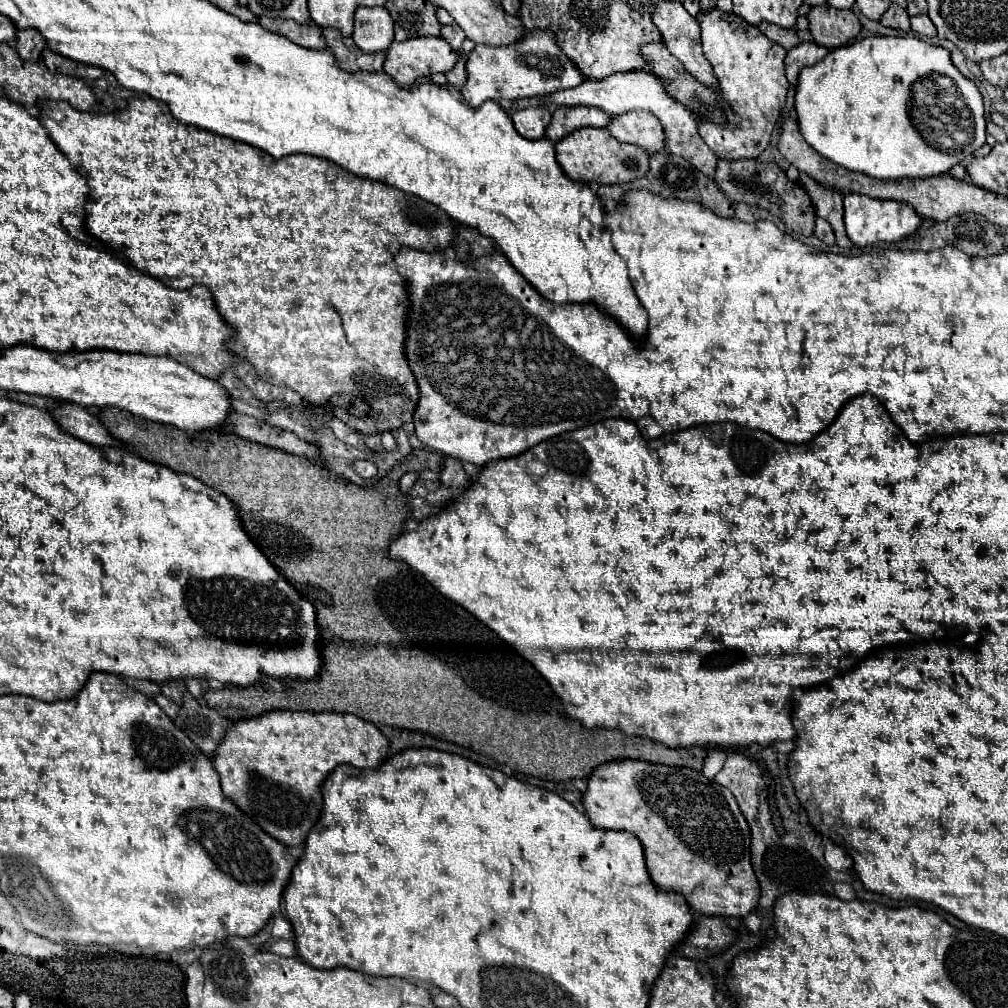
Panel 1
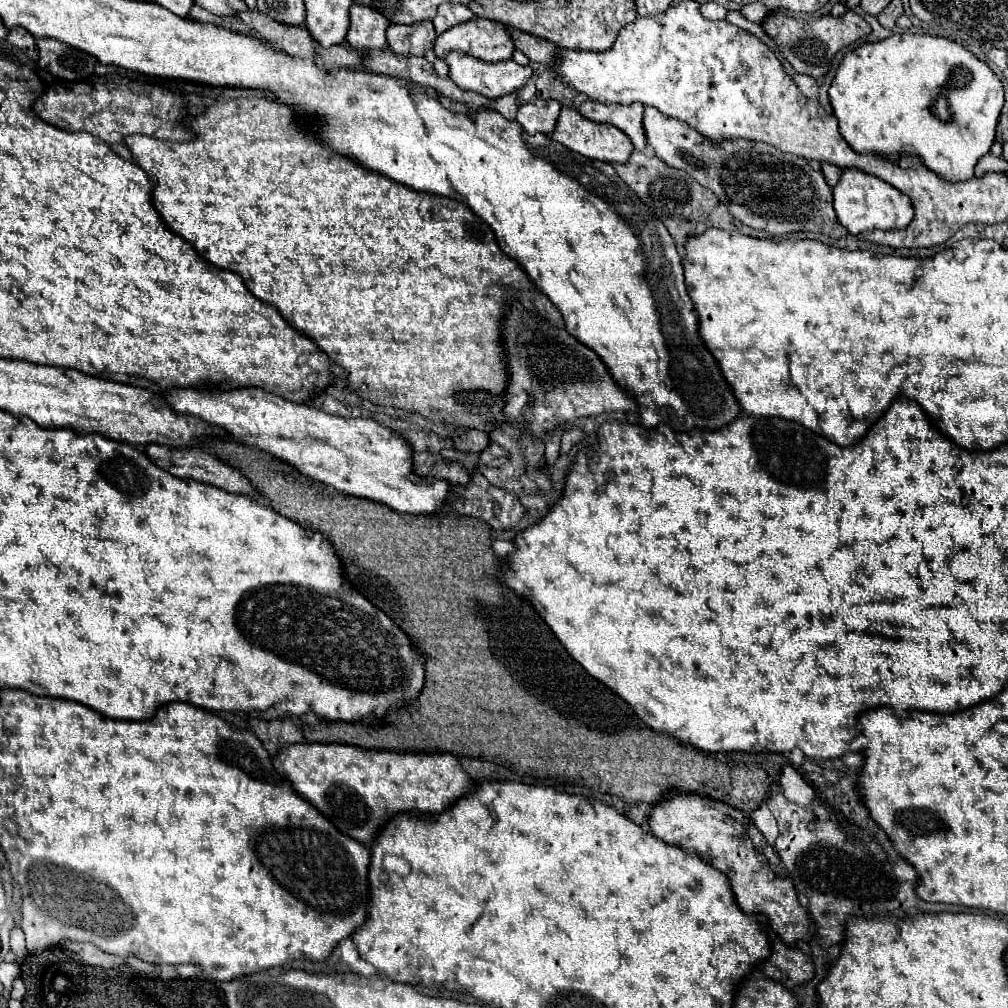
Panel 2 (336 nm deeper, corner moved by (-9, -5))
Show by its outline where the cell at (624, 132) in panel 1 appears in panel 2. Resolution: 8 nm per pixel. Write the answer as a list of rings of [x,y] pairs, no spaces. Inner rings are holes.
[[[654,107],[644,109],[644,131],[656,157],[660,157],[666,165],[692,175],[692,179],[710,189],[740,223],[752,229],[760,229],[768,235],[812,231],[824,233],[832,239],[840,239],[848,233],[836,219],[832,189],[828,187],[822,171],[812,169],[806,159],[784,153],[768,143],[752,143],[744,139],[712,143],[688,123],[670,119]]]

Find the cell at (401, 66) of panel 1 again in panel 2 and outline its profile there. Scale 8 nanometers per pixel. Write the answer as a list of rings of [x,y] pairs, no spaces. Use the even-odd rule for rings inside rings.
[[[474,17],[468,23],[460,23],[438,35],[434,51],[440,59],[444,59],[448,51],[464,51],[476,59],[496,63],[512,59],[516,47],[506,25],[492,19]]]

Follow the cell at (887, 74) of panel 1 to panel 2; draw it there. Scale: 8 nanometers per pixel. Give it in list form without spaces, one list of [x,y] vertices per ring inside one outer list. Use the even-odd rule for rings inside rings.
[[[896,33],[884,41],[878,43],[864,43],[860,47],[856,47],[854,51],[850,51],[838,71],[836,77],[830,85],[830,101],[834,107],[834,115],[840,123],[840,133],[842,137],[848,141],[848,145],[858,151],[858,153],[880,153],[886,155],[890,159],[898,159],[900,153],[912,153],[912,155],[920,155],[926,163],[926,167],[930,171],[936,171],[936,175],[946,177],[948,181],[964,181],[964,179],[972,179],[974,177],[974,165],[978,163],[978,159],[982,155],[986,155],[992,147],[992,143],[996,141],[996,123],[1004,105],[1004,89],[1002,89],[1002,81],[994,75],[994,71],[980,59],[976,59],[968,49],[964,49],[962,45],[948,41],[944,37],[934,37],[934,35],[914,35],[914,33]]]

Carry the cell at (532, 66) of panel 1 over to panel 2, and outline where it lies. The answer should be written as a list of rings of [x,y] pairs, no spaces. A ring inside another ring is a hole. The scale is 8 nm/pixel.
[[[450,51],[446,55],[446,63],[448,63],[448,77],[464,91],[474,91],[474,93],[480,93],[488,99],[498,99],[498,97],[504,97],[504,95],[510,95],[514,91],[518,91],[520,87],[526,85],[526,81],[532,77],[532,67],[522,67],[518,63],[514,63],[514,60],[500,61],[500,63],[484,63],[482,59],[476,59],[472,55],[464,55],[462,51],[456,53],[456,51]]]

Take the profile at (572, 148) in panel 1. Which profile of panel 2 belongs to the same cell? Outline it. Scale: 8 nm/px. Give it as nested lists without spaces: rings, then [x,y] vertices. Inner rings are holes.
[[[564,105],[556,123],[556,129],[552,133],[552,139],[562,143],[564,147],[568,147],[570,151],[576,151],[584,157],[590,159],[598,159],[598,161],[606,161],[606,163],[626,163],[626,159],[632,155],[634,147],[628,139],[626,133],[622,133],[620,129],[616,129],[614,125],[604,125],[604,123],[596,123],[590,121],[586,117],[582,117],[578,113],[578,109]]]

